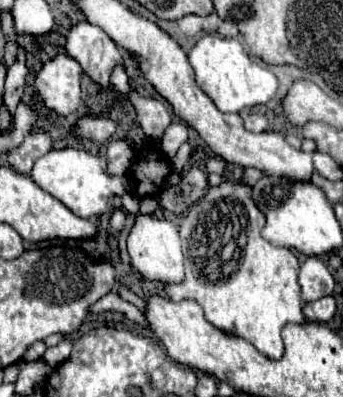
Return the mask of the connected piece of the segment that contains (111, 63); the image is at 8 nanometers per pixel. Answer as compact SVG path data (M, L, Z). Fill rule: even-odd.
M82 21L74 25L68 33L66 53L76 59L82 71L100 87L110 87L110 75L120 65L124 67L124 59L116 43L106 35L104 29Z

